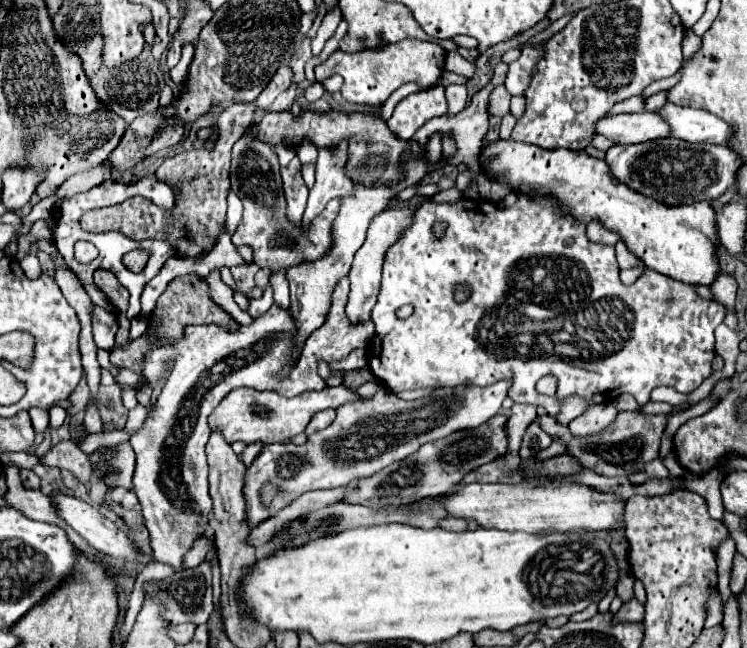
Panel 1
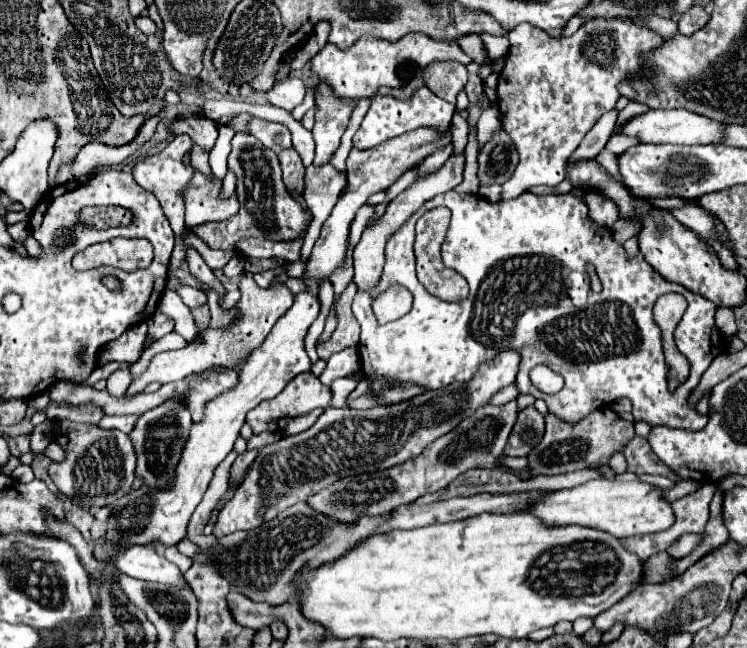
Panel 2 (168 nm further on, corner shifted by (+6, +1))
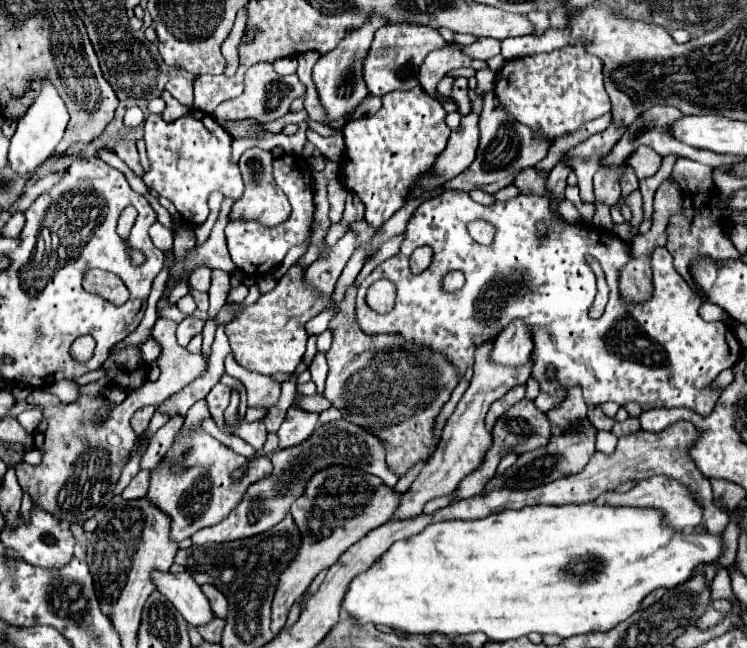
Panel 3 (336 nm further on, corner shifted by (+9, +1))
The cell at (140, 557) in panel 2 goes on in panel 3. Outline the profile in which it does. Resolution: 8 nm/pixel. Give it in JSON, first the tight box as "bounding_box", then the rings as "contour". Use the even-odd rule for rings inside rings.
{"bounding_box":[150,570,212,626],"contour":[[[152,570],[150,578],[156,590],[162,592],[192,626],[202,626],[202,622],[212,618],[212,610],[204,592],[186,570],[176,574]]]}

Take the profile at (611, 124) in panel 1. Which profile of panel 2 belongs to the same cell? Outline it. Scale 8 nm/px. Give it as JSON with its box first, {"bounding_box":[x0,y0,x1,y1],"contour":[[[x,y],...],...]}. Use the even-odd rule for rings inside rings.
{"bounding_box":[623,110,725,144],"contour":[[[649,110],[623,126],[623,134],[649,144],[723,144],[725,124],[699,116],[689,110]]]}

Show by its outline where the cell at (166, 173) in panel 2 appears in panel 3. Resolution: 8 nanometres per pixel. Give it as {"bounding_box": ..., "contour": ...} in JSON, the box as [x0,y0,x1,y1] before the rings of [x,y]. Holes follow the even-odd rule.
{"bounding_box":[114,140,145,176],"contour":[[[118,140],[114,144],[114,152],[120,156],[122,162],[126,162],[130,166],[130,170],[136,174],[136,176],[144,176],[145,171],[140,164],[140,156],[138,156],[138,150],[136,150],[136,144],[130,142],[130,140]]]}

